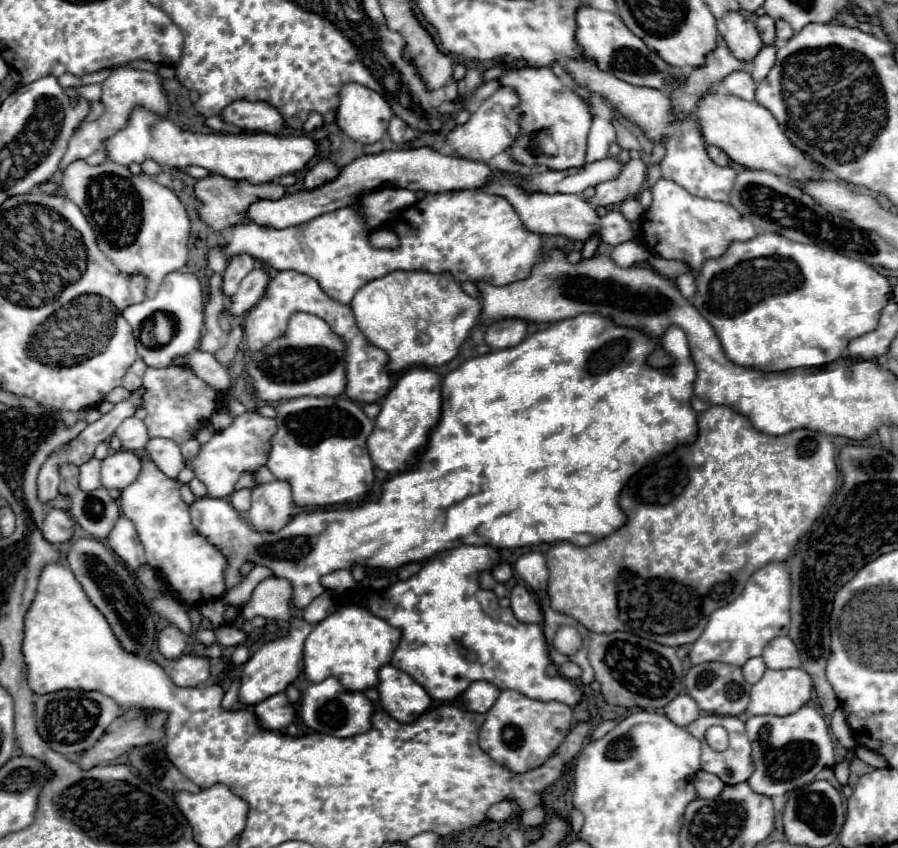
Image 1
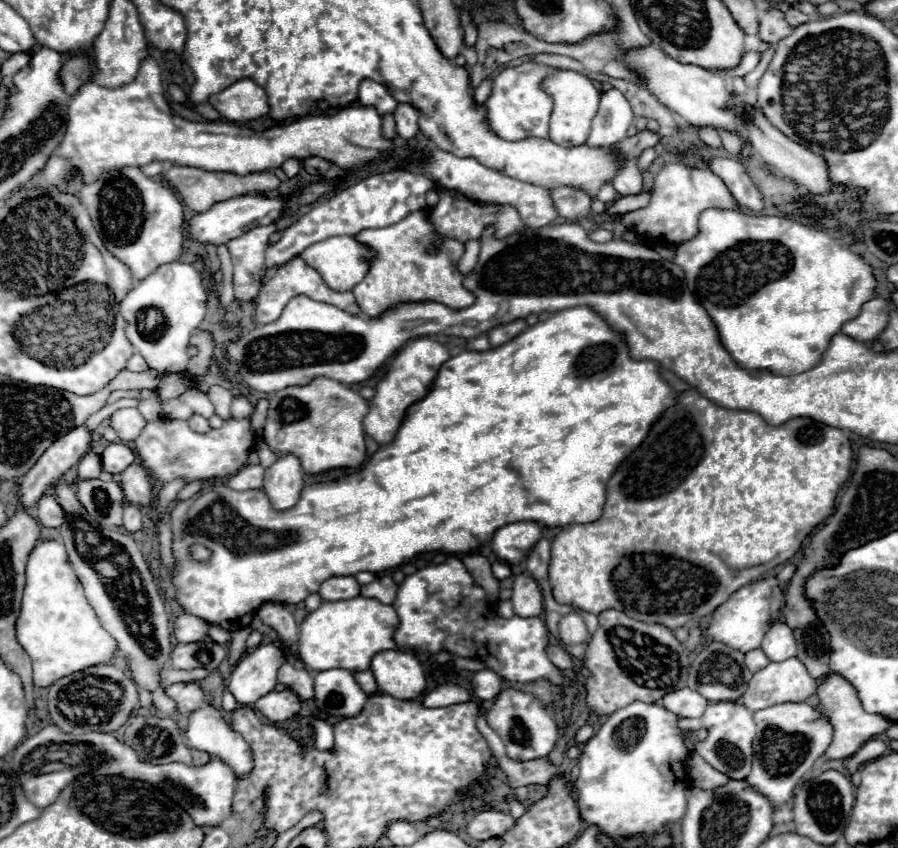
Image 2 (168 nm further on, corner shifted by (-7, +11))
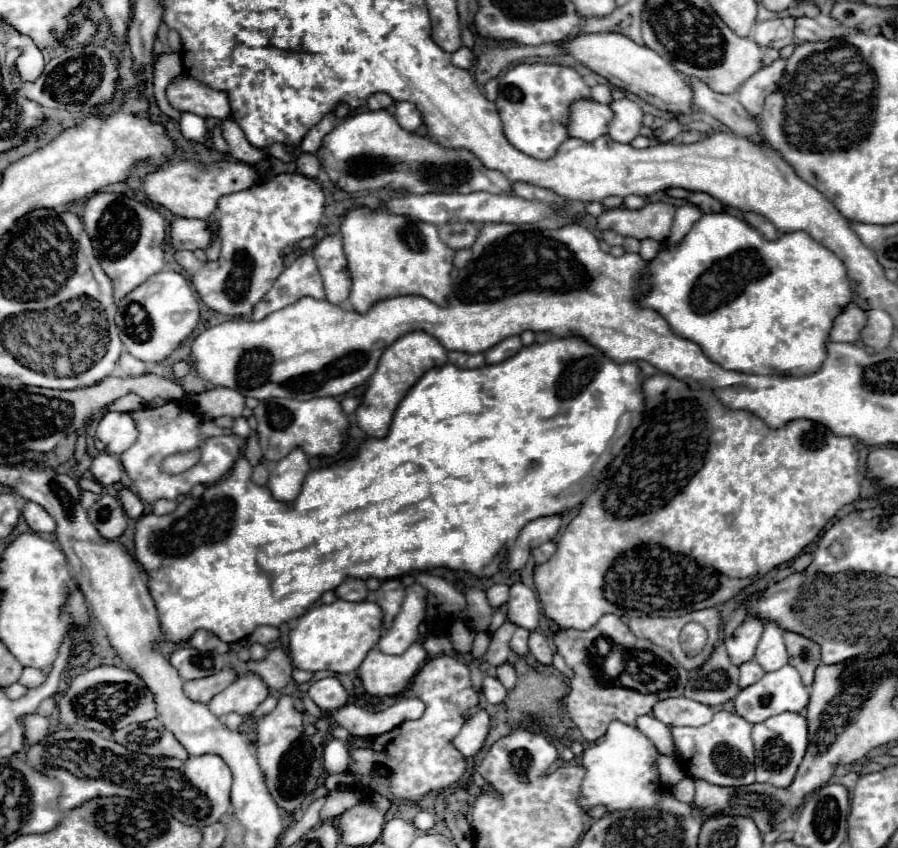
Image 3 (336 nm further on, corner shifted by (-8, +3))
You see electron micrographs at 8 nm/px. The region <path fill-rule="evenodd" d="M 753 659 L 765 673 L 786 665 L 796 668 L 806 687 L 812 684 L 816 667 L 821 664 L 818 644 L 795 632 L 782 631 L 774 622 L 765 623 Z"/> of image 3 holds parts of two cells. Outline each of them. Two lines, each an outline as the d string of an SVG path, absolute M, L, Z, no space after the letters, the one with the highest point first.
M774 622L765 623L764 632L756 647L754 661L762 666L763 671L775 672L788 665L786 645L783 643L784 631Z
M784 631L783 643L786 645L788 665L796 668L802 683L810 687L816 667L821 664L820 647L804 636L787 631Z

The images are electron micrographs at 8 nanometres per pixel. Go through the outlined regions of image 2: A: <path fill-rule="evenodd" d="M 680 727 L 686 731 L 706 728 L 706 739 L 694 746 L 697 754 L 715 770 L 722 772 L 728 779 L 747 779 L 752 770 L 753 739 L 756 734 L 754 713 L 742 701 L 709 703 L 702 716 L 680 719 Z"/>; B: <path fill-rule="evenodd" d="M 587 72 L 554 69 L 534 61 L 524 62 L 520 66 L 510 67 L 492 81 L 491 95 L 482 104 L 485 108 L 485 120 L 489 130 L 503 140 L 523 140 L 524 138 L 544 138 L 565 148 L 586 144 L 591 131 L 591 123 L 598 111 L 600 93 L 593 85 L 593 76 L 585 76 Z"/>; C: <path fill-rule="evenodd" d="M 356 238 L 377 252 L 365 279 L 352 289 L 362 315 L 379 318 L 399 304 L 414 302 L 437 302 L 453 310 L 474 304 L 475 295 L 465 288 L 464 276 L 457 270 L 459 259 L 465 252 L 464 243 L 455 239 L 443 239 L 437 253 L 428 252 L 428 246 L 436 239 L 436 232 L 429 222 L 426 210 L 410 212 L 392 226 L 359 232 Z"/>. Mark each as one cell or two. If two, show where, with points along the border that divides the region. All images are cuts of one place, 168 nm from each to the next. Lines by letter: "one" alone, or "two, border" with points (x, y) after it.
A: one
B: two, border (554, 71), (551, 71), (539, 83), (539, 86), (552, 101), (548, 122), (548, 138)
C: one

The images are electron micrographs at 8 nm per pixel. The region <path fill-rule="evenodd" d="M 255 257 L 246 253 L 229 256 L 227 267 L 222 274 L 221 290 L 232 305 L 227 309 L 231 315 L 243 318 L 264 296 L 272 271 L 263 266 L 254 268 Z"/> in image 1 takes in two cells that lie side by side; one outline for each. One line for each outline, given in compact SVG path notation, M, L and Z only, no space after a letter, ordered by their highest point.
M246 253L229 256L227 267L222 274L223 282L221 285L226 299L230 300L238 292L240 282L254 269L254 264L255 257Z
M265 266L252 269L250 274L246 275L240 282L238 292L229 300L232 305L227 305L227 309L231 315L243 318L264 296L272 275L272 271Z

